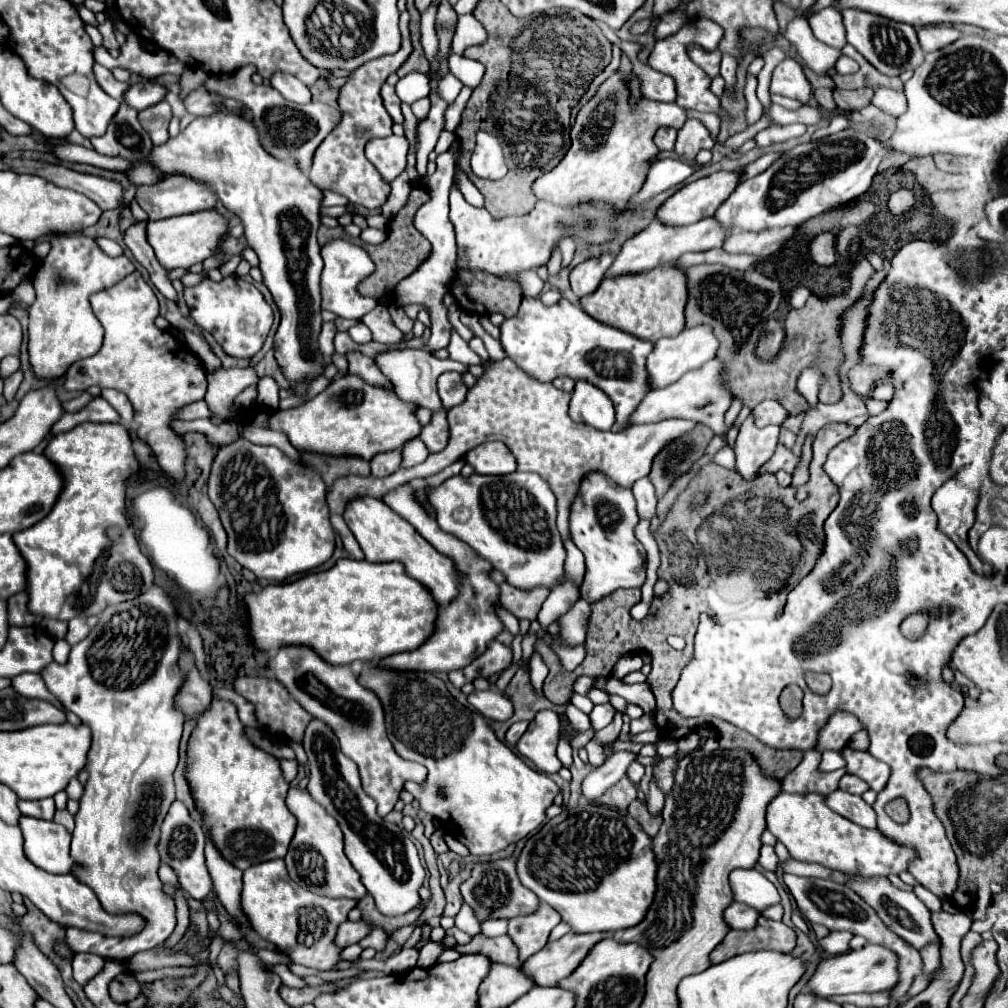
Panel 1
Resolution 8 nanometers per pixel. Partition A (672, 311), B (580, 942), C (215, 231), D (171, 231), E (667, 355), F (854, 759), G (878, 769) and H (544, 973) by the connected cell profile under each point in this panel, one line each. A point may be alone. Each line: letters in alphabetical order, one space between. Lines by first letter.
A
B H
C D
E
F G

